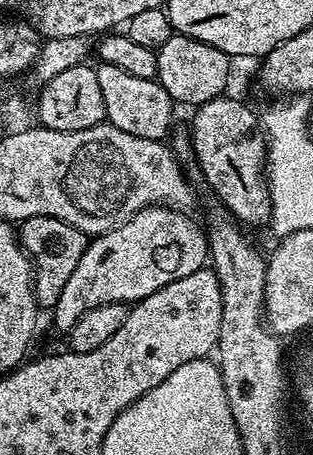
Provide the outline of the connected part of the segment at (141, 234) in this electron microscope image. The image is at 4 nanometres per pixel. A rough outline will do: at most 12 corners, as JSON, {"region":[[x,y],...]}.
{"region":[[150,205],[92,236],[53,310],[60,334],[204,268],[207,234]]}

